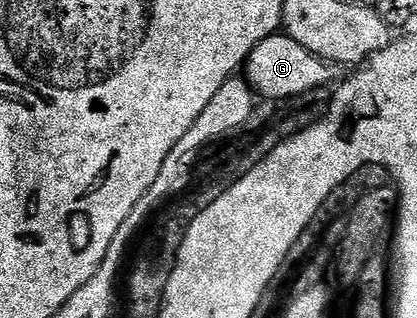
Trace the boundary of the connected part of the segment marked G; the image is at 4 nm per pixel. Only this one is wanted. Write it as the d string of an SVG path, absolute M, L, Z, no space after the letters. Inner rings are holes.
M280 31L262 39L262 43L258 43L254 51L250 51L246 62L247 69L246 80L252 86L253 94L260 96L261 93L268 101L284 101L287 97L300 97L303 93L312 95L316 88L333 84L333 66L306 51L302 43L294 43L294 39Z

